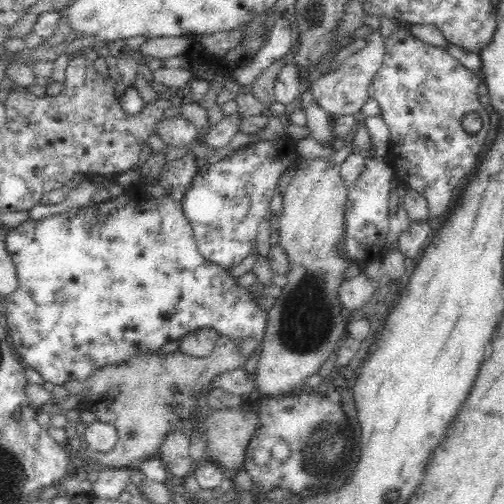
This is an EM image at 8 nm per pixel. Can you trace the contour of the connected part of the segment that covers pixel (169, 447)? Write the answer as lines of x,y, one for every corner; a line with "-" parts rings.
172,431
159,448
160,459
172,476
182,478
192,473
195,464
190,457
189,442
190,437
184,431

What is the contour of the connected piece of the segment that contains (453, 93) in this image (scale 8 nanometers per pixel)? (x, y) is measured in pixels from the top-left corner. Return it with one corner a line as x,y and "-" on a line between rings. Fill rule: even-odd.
397,28
385,42
385,56
380,69
371,78
367,95
374,99
380,111
380,117
390,130
390,150
386,157
394,168
393,174
399,184
416,190
428,202
428,220
434,223
437,217
445,215
452,206
454,196
464,181
471,176
472,168
477,166
480,148
486,144
490,132
488,110
478,101
478,76
476,72
460,65
444,49
437,49
416,39
411,32
-
475,112
482,119
482,130
471,136
462,125
462,120

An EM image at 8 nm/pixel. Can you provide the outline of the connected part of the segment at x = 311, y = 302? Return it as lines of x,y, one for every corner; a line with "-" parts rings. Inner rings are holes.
298,154
293,166
296,168
292,181
283,193
283,207
278,214
279,245
286,251
290,261
287,283
282,287
281,294
276,298
272,309
267,313
267,325
261,344
255,379
255,398
261,396
285,395
299,390
306,378
312,376
326,358
336,350
347,333
347,313
339,301
337,290
343,284
343,273
351,265
341,252
344,236
344,213
347,205
348,187
340,178
338,165
332,165
326,157
304,159

